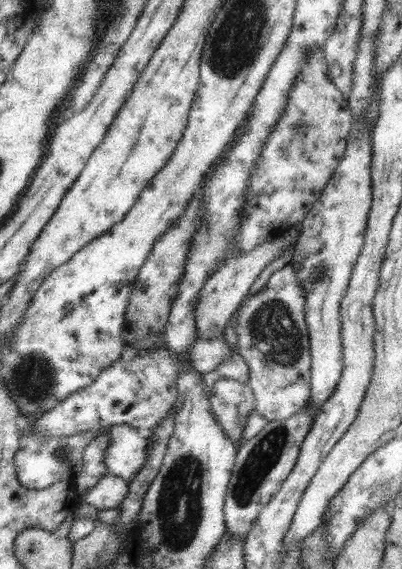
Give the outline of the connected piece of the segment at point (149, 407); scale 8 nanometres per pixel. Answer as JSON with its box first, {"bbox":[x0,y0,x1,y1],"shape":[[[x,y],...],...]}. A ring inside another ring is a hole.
{"bbox":[31,345,183,437],"shape":[[[126,345],[120,360],[105,368],[90,386],[64,397],[54,408],[38,416],[31,426],[31,434],[39,437],[72,436],[83,432],[102,432],[113,424],[125,424],[139,429],[142,434],[152,436],[155,428],[172,412],[177,399],[177,378],[183,368],[183,360],[171,353],[165,346],[153,353],[139,353]]]}

